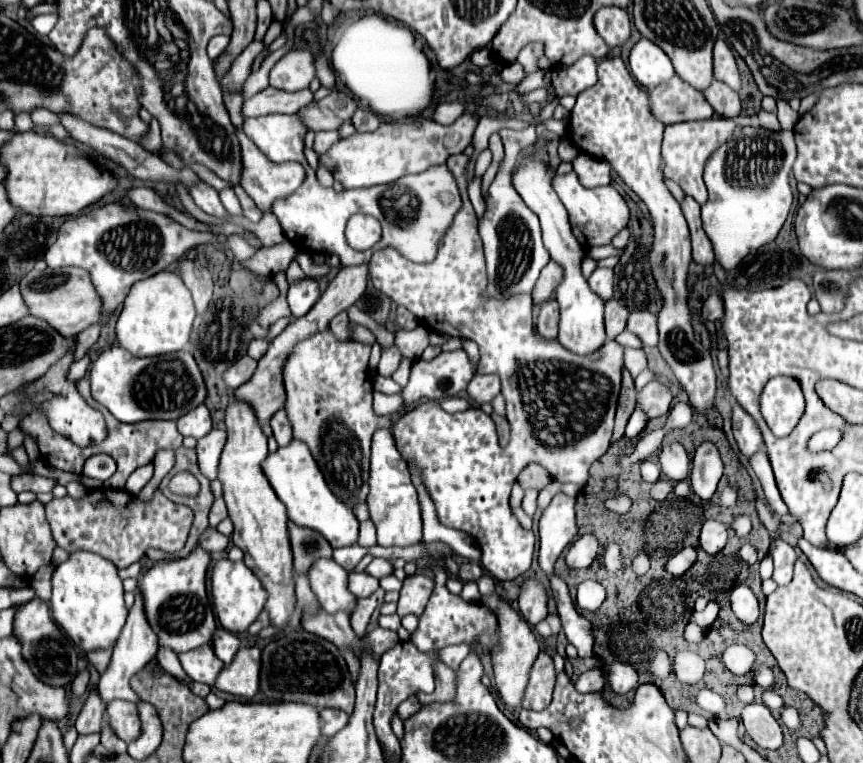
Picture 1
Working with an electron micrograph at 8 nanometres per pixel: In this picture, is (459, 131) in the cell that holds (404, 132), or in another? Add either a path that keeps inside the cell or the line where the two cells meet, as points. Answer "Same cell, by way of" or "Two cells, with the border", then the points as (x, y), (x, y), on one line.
Same cell, by way of (431, 130)

